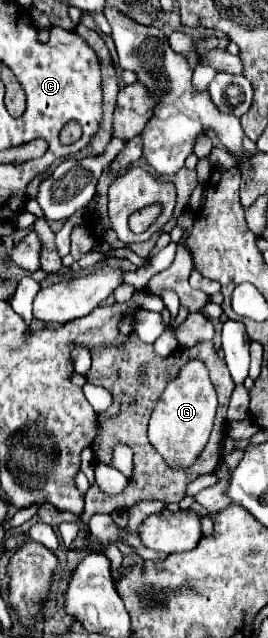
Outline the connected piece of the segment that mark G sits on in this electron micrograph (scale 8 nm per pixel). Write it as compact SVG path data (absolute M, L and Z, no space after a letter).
M193 360L179 372L179 376L173 382L167 384L149 420L149 440L171 468L187 468L195 462L195 458L201 454L201 450L209 440L215 410L217 410L217 392L211 386L207 368L203 362Z

